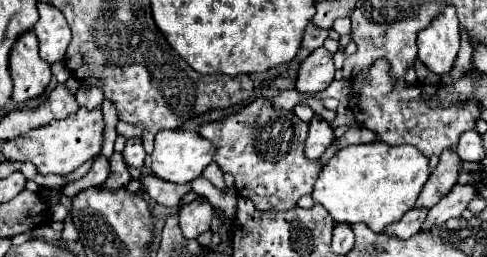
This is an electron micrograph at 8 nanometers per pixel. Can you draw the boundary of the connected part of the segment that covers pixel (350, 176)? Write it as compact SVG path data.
M369 142L339 150L319 172L311 192L315 204L321 204L331 218L341 222L363 222L373 232L383 232L391 222L397 222L415 204L429 178L429 160L415 146L389 146L385 142Z

